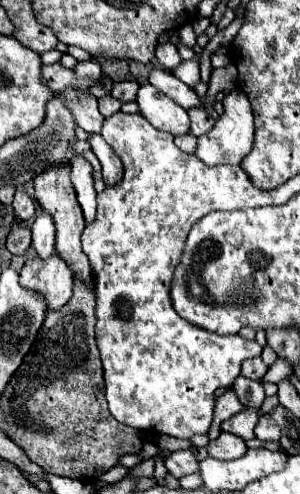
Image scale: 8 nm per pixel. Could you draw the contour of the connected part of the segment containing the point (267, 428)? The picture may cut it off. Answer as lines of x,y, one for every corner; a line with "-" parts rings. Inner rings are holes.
263,415
263,417
259,419
259,423
257,423
257,427
255,427
255,435
257,435
257,439
261,439
261,441
273,441
273,443
279,443
279,437
281,437
277,423
275,423
269,415

